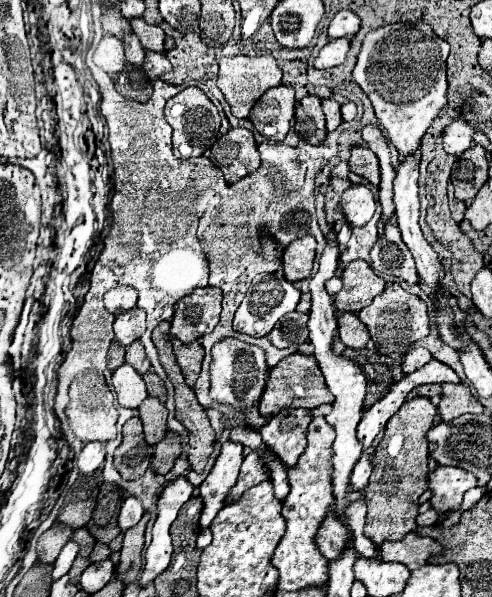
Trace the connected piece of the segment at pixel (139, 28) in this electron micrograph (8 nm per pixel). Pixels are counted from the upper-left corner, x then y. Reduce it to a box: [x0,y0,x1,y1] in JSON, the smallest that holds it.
[130,18,166,52]

